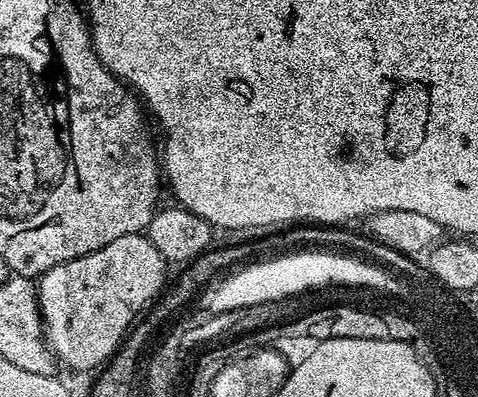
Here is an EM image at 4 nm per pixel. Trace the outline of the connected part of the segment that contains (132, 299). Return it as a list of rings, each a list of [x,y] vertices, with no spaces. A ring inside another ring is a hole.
[[[137,234],[123,236],[102,250],[94,250],[82,258],[46,270],[38,280],[38,299],[40,318],[44,321],[44,339],[48,341],[53,357],[63,367],[65,364],[76,372],[88,372],[96,367],[99,369],[105,362],[111,361],[141,313],[161,295],[166,284],[164,268],[166,262],[162,254],[158,254],[147,235]]]

